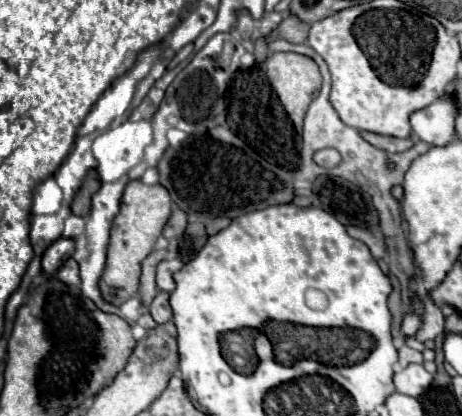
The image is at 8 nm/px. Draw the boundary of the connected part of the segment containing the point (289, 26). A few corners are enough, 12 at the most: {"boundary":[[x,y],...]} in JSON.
{"boundary":[[297,16],[285,18],[277,36],[303,44],[309,36],[309,22]]}

